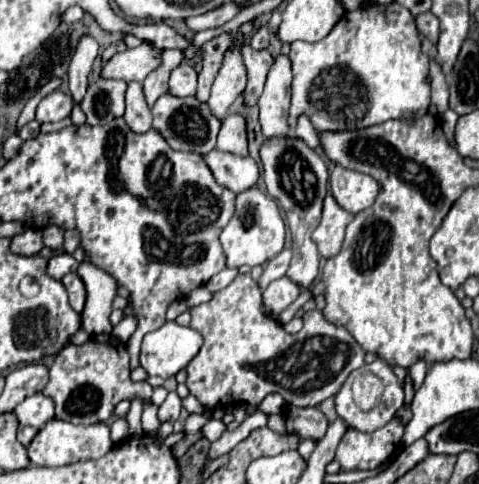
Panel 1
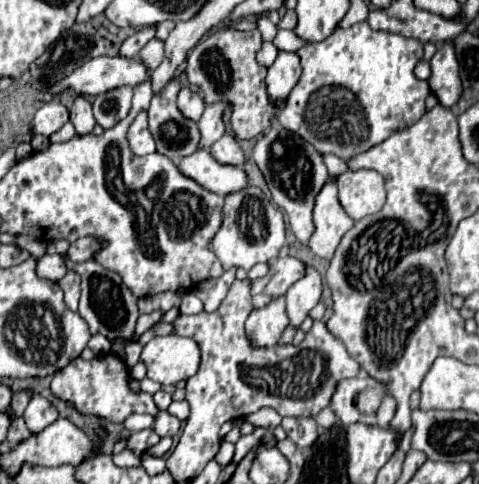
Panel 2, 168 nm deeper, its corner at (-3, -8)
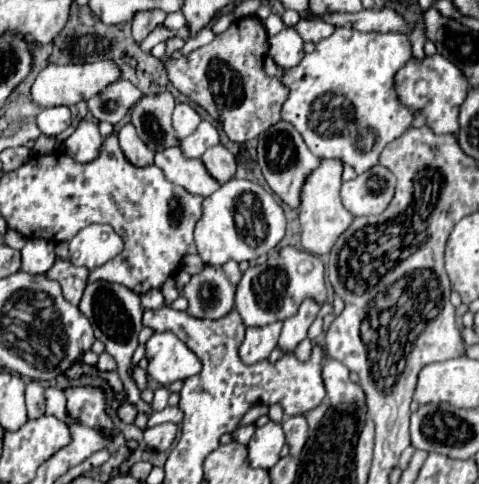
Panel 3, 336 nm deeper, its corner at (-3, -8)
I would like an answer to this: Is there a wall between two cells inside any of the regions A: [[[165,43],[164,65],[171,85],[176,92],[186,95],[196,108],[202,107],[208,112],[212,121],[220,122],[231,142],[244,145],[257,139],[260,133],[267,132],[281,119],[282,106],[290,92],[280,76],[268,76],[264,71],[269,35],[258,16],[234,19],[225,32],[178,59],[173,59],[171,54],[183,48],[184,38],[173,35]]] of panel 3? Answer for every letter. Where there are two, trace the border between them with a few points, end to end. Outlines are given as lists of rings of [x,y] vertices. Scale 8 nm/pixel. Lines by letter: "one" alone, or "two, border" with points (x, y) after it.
A: one

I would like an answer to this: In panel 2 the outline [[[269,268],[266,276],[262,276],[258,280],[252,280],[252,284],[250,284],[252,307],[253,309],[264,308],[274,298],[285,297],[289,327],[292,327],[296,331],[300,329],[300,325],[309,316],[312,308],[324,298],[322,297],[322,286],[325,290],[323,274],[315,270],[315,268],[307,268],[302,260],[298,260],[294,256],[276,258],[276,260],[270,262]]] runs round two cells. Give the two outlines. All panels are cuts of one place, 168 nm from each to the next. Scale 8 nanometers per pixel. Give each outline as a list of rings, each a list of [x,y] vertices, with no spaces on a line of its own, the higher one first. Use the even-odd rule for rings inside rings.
[[[294,256],[276,258],[270,262],[266,276],[252,280],[250,295],[253,309],[264,308],[274,298],[288,293],[290,286],[305,276],[306,264]]]
[[[308,267],[305,269],[305,276],[288,289],[288,293],[285,294],[286,314],[289,327],[294,331],[300,329],[312,308],[323,300],[322,286],[325,290],[322,272]]]

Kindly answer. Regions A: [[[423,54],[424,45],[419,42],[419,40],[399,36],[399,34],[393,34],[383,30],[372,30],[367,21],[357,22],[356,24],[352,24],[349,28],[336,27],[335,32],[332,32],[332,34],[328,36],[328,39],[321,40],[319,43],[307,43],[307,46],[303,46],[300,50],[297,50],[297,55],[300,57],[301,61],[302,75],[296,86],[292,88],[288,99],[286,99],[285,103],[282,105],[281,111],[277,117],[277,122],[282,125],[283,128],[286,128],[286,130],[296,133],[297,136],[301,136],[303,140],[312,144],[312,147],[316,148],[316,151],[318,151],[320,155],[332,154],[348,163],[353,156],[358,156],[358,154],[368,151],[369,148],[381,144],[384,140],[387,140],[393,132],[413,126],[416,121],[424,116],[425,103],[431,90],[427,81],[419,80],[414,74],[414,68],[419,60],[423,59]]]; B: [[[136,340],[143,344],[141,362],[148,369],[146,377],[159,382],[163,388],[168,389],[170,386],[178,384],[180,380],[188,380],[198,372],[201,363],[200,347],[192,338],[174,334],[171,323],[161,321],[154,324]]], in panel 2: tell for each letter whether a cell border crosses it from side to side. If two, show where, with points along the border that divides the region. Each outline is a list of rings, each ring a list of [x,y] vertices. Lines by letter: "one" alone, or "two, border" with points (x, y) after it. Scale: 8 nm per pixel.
A: one
B: two, border (172, 333), (156, 335), (143, 345)

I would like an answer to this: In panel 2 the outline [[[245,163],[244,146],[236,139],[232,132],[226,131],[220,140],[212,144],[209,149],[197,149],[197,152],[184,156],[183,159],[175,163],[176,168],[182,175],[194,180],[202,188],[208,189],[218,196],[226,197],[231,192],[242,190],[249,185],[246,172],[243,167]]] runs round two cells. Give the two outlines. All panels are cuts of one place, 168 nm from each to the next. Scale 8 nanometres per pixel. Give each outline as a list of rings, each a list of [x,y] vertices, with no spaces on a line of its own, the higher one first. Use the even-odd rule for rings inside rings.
[[[226,131],[220,140],[209,148],[210,154],[219,164],[243,168],[245,163],[244,146],[232,132]]]
[[[198,148],[197,152],[184,156],[175,165],[182,175],[218,196],[226,197],[249,185],[243,168],[219,164],[209,149]]]

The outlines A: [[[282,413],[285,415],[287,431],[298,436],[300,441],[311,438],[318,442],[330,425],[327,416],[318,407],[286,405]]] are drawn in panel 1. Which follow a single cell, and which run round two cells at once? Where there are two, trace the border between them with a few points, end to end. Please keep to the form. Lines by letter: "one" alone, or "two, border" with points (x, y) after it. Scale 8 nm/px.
A: one

